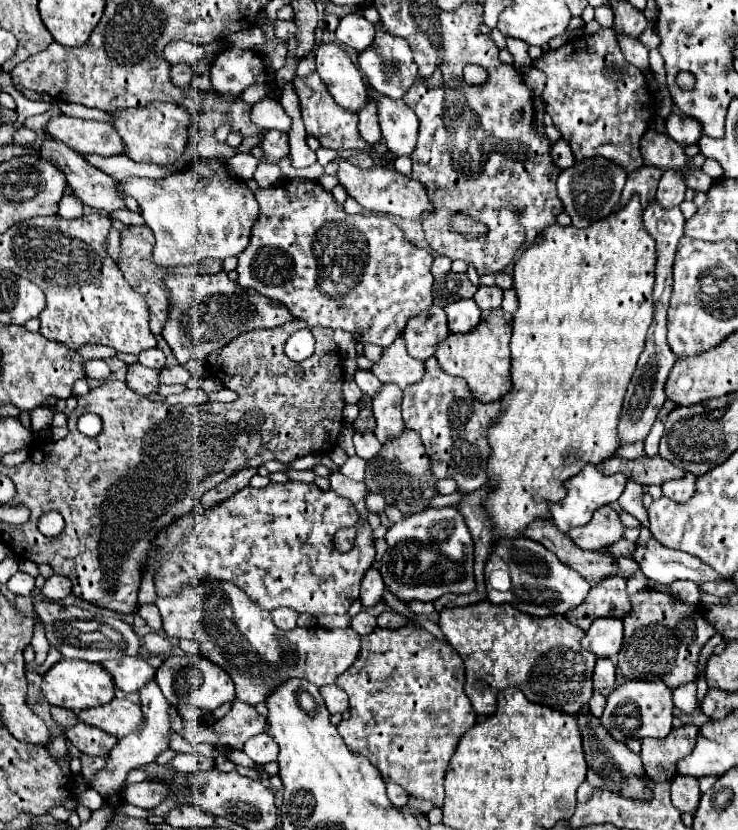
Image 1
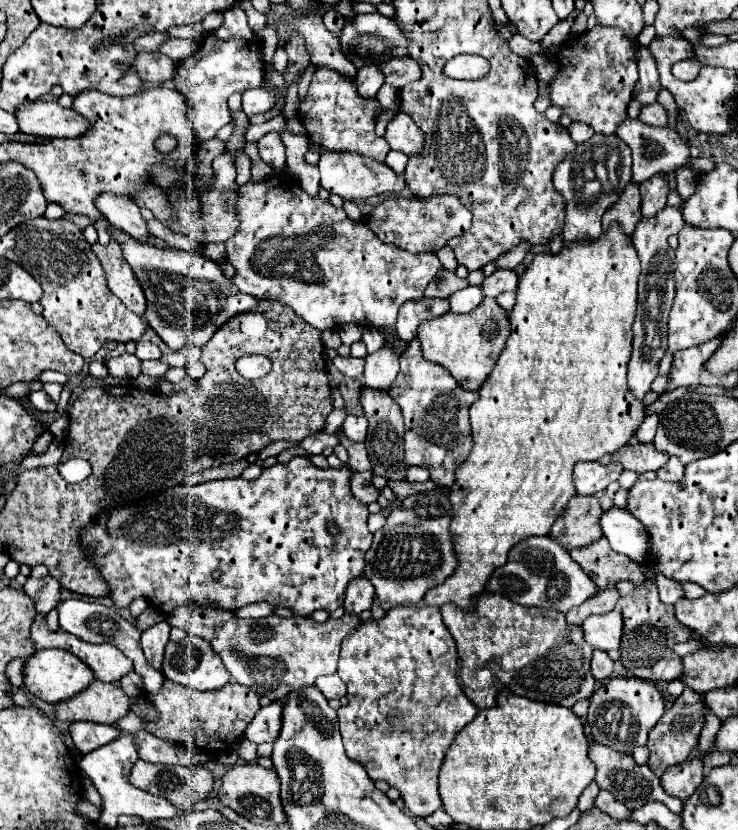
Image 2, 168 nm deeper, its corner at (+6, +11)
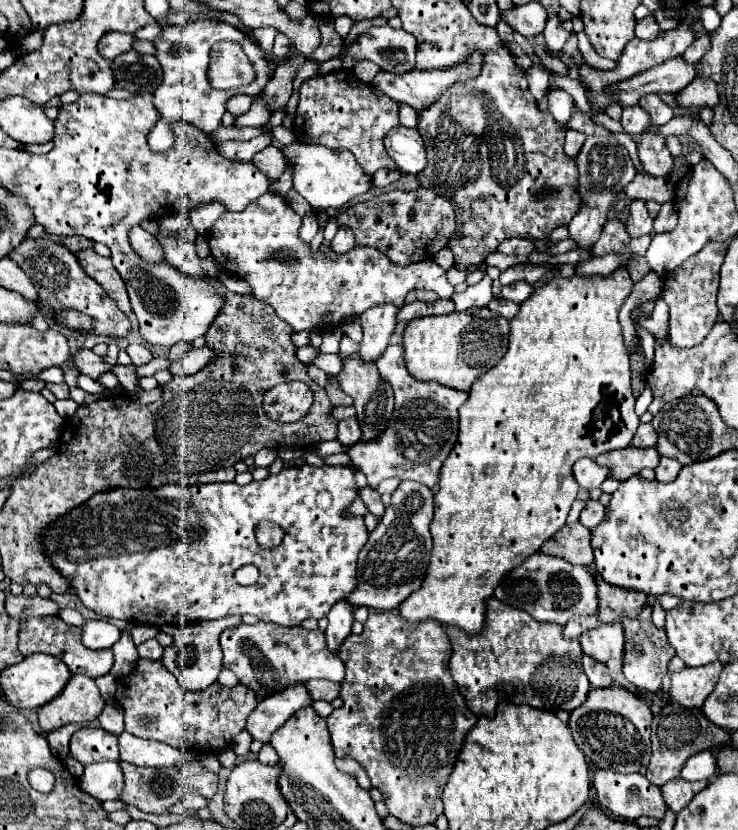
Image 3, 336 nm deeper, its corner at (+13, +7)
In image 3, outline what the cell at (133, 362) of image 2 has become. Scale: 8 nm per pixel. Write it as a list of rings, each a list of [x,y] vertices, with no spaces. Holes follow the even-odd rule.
[[[86,348],[76,354],[74,366],[76,366],[82,374],[86,374],[86,376],[90,376],[90,378],[94,378],[94,380],[98,380],[104,372],[110,372],[110,370],[112,370],[112,364],[104,362],[104,358],[96,356],[92,350],[86,350]]]

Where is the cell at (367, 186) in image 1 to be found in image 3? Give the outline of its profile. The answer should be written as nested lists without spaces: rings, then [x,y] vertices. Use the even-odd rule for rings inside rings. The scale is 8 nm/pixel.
[[[294,142],[284,148],[284,156],[288,164],[294,164],[294,190],[304,196],[314,210],[342,208],[374,186],[372,176],[368,176],[360,164],[356,164],[356,158],[348,150],[330,150],[324,146]]]

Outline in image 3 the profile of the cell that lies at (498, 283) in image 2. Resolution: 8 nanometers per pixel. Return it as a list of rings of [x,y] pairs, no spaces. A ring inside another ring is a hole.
[[[512,282],[508,286],[502,286],[502,292],[500,296],[506,298],[506,300],[512,300],[516,304],[522,304],[530,294],[532,294],[532,286],[528,282]]]

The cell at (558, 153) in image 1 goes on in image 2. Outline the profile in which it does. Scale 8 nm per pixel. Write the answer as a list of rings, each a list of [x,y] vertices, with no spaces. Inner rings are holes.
[[[573,122],[573,124],[569,126],[569,132],[571,132],[571,138],[573,138],[577,144],[581,144],[583,140],[589,140],[589,136],[595,134],[595,130],[593,130],[589,124],[583,124],[583,122]]]

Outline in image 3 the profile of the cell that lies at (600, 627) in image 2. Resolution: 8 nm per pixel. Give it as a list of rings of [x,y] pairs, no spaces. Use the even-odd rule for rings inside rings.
[[[600,624],[580,636],[584,654],[598,662],[608,662],[610,658],[622,658],[624,654],[624,630],[622,624]]]

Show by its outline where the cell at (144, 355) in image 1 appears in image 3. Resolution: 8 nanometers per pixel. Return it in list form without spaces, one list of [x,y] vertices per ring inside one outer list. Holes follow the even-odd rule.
[[[130,344],[130,346],[126,348],[126,352],[130,354],[130,358],[132,358],[132,364],[136,364],[136,366],[148,364],[148,362],[152,360],[152,354],[150,354],[150,350],[148,350],[146,346],[142,346],[142,344]]]

